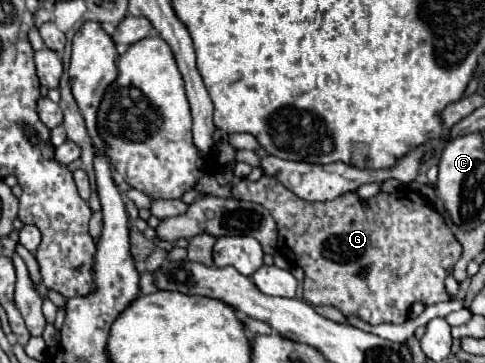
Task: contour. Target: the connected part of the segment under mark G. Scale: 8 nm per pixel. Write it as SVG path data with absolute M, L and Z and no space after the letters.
M263 175L259 181L241 179L233 187L233 197L259 203L271 213L279 229L277 251L303 267L303 297L313 305L333 305L343 315L355 313L363 321L379 325L403 323L415 301L433 305L451 299L445 289L445 277L461 257L461 243L455 239L445 219L433 209L431 201L415 189L405 187L395 193L377 193L367 201L367 207L355 193L345 193L333 201L309 203L285 189L285 185L275 177Z

